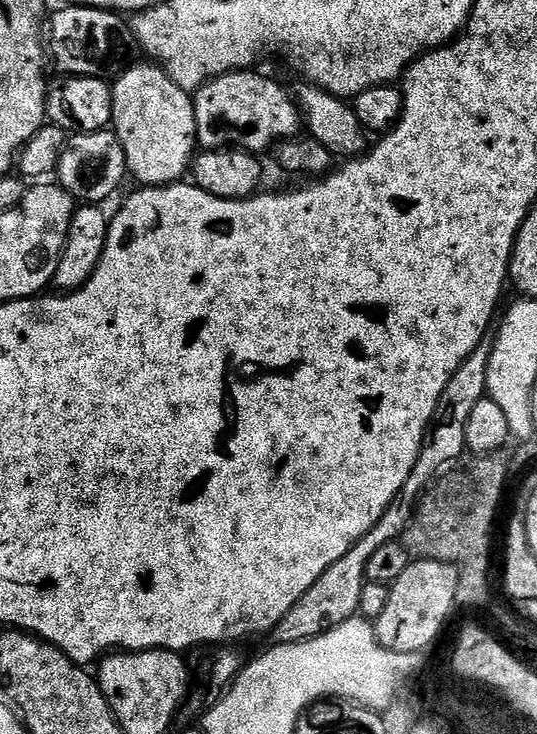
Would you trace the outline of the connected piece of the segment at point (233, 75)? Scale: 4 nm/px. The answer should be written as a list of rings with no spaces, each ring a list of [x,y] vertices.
[[[256,70],[223,72],[205,80],[200,88],[195,89],[192,106],[196,138],[204,150],[231,146],[261,154],[271,149],[277,140],[297,135],[302,128],[302,113],[293,97],[278,81],[259,76]]]

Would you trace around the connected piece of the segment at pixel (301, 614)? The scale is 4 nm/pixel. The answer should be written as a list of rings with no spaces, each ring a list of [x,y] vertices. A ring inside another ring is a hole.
[[[478,347],[460,363],[458,370],[454,370],[450,382],[446,382],[446,386],[434,406],[434,414],[428,423],[426,443],[421,447],[412,475],[404,483],[403,498],[393,500],[391,506],[385,510],[382,519],[377,524],[372,525],[371,530],[349,552],[342,558],[338,558],[338,562],[331,564],[320,575],[318,582],[314,582],[314,586],[310,586],[290,606],[288,612],[281,617],[280,623],[275,625],[274,628],[277,636],[275,639],[279,643],[293,644],[294,642],[309,640],[318,634],[322,634],[326,629],[333,628],[335,624],[341,624],[343,620],[348,620],[351,616],[357,615],[359,608],[356,607],[360,604],[360,595],[364,592],[364,584],[366,585],[364,575],[366,562],[370,558],[370,554],[374,554],[374,550],[378,550],[378,546],[393,543],[403,535],[405,528],[408,526],[408,521],[412,519],[413,501],[421,495],[422,489],[425,487],[426,475],[424,476],[424,472],[428,472],[427,474],[435,473],[437,467],[443,465],[445,460],[453,460],[465,455],[464,439],[466,438],[468,415],[470,410],[474,410],[474,406],[479,400],[485,399],[488,390],[488,353],[489,349],[487,347]]]

